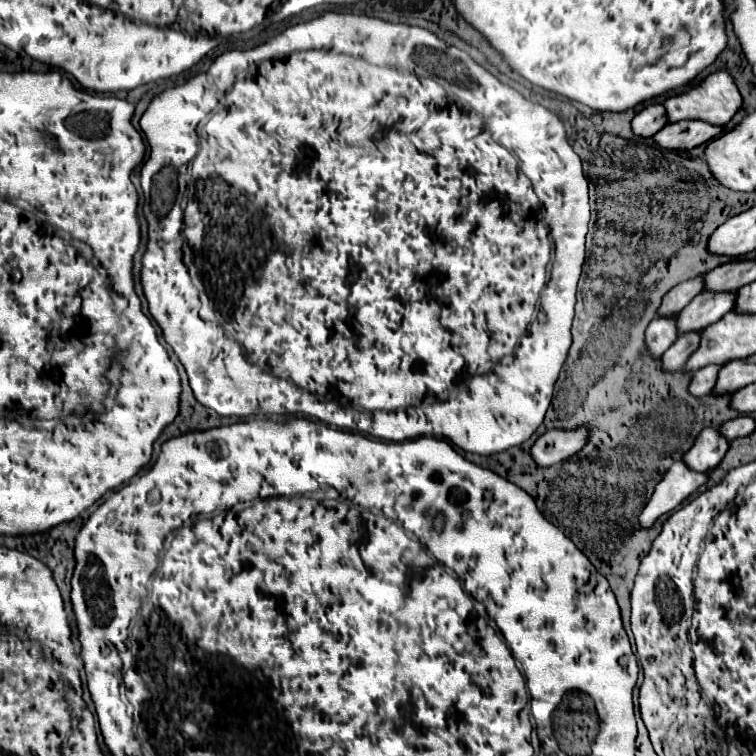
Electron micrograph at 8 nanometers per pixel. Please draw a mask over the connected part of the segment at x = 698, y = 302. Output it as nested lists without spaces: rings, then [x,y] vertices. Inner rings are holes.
[[[702,291],[678,313],[680,333],[684,331],[700,331],[708,325],[720,321],[728,311],[736,307],[736,291]]]

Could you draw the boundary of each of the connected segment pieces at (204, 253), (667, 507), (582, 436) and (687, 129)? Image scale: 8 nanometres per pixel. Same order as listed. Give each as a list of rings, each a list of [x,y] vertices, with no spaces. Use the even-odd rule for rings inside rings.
[[[326,13],[326,15],[322,15],[322,17],[318,17],[318,19],[314,19],[314,21],[310,21],[310,23],[300,23],[300,24],[297,24],[297,25],[294,25],[294,26],[292,26],[292,27],[289,27],[289,28],[288,28],[288,29],[286,29],[286,30],[285,30],[285,31],[284,31],[284,32],[282,32],[282,33],[281,33],[281,34],[279,34],[279,35],[277,35],[277,36],[276,36],[276,37],[274,37],[274,38],[273,38],[273,39],[271,39],[271,40],[270,40],[270,41],[268,41],[268,42],[266,42],[266,43],[264,43],[264,44],[262,44],[262,45],[260,45],[260,46],[257,46],[257,47],[254,47],[254,48],[252,48],[252,49],[249,49],[249,50],[240,50],[240,51],[239,51],[239,50],[238,50],[238,49],[234,49],[234,50],[232,50],[232,51],[228,51],[228,53],[224,53],[224,55],[220,55],[220,57],[218,57],[218,59],[216,59],[216,61],[214,61],[214,63],[212,63],[212,65],[210,65],[210,69],[208,69],[208,71],[206,71],[206,73],[200,73],[200,75],[196,75],[196,77],[192,77],[192,79],[188,79],[188,81],[186,81],[186,83],[182,83],[182,85],[178,85],[178,87],[172,87],[172,89],[168,89],[168,91],[164,91],[164,93],[160,93],[160,95],[158,95],[158,97],[154,97],[154,99],[152,99],[152,101],[150,101],[150,105],[148,105],[148,109],[146,109],[146,111],[144,111],[144,115],[142,115],[142,119],[140,119],[140,127],[142,127],[142,131],[144,131],[144,135],[146,135],[146,139],[148,139],[148,145],[150,145],[150,157],[148,157],[148,161],[146,161],[146,163],[144,163],[144,167],[142,167],[142,170],[141,170],[141,173],[140,173],[140,183],[141,183],[141,187],[142,187],[142,191],[144,191],[144,205],[143,205],[143,212],[144,212],[144,214],[145,214],[145,217],[146,217],[146,220],[147,220],[147,223],[148,223],[148,247],[146,247],[146,253],[144,253],[144,255],[142,255],[142,271],[140,271],[140,283],[142,283],[142,291],[144,291],[144,295],[146,295],[146,301],[148,301],[148,307],[150,307],[150,313],[152,313],[152,317],[154,317],[154,321],[156,321],[156,323],[158,323],[158,327],[160,327],[160,329],[162,329],[162,337],[164,337],[164,341],[166,341],[166,343],[168,343],[168,345],[170,345],[170,347],[172,347],[172,349],[174,349],[174,353],[176,353],[176,357],[178,357],[178,359],[180,359],[180,363],[182,363],[182,365],[184,365],[184,369],[186,369],[186,375],[188,375],[188,381],[190,381],[190,387],[192,387],[192,391],[194,391],[194,397],[196,397],[196,399],[198,399],[198,401],[200,401],[200,403],[202,403],[202,405],[204,405],[204,407],[208,407],[208,409],[212,409],[212,411],[216,411],[216,413],[218,413],[218,415],[222,415],[222,417],[248,417],[248,415],[264,415],[264,413],[266,413],[266,415],[268,415],[268,413],[284,413],[284,415],[294,415],[294,413],[302,413],[302,415],[308,415],[308,417],[314,417],[314,419],[318,419],[318,421],[322,421],[322,423],[328,423],[328,425],[334,425],[334,427],[340,427],[340,429],[350,429],[350,431],[362,431],[362,433],[368,433],[368,435],[372,435],[372,437],[382,437],[382,439],[384,439],[384,441],[404,441],[404,439],[412,439],[412,437],[426,437],[426,435],[434,435],[434,437],[444,437],[444,439],[450,439],[450,441],[452,441],[452,443],[454,443],[454,445],[458,445],[458,447],[460,447],[460,449],[464,449],[464,451],[470,451],[470,453],[478,453],[478,455],[492,455],[492,453],[500,453],[500,451],[506,451],[506,449],[510,449],[510,447],[516,447],[516,445],[522,445],[522,443],[524,443],[524,441],[526,441],[526,439],[530,439],[530,435],[532,435],[532,433],[534,433],[534,431],[536,431],[536,429],[538,429],[538,427],[540,427],[540,423],[542,423],[542,421],[544,421],[544,413],[546,413],[546,409],[548,409],[548,405],[550,405],[550,401],[552,401],[552,391],[554,391],[554,383],[556,383],[556,379],[558,379],[558,375],[560,375],[560,369],[562,369],[562,365],[564,365],[564,361],[566,361],[566,355],[568,355],[568,349],[570,349],[570,343],[572,343],[572,335],[570,335],[570,327],[572,327],[572,319],[574,319],[574,305],[576,305],[576,285],[578,285],[578,279],[580,279],[580,273],[582,273],[582,265],[584,265],[584,237],[586,237],[586,233],[588,233],[588,221],[590,221],[590,205],[588,205],[588,181],[586,181],[586,177],[584,177],[584,171],[582,171],[582,161],[580,161],[580,157],[578,157],[578,155],[576,155],[576,153],[574,153],[574,149],[572,149],[572,147],[570,147],[570,145],[568,145],[568,137],[566,137],[566,129],[564,129],[564,123],[562,123],[562,121],[560,121],[560,119],[558,119],[558,115],[554,115],[554,113],[552,113],[552,111],[548,111],[548,109],[544,109],[544,107],[542,107],[542,105],[538,105],[538,103],[534,103],[534,101],[530,101],[530,99],[526,99],[526,97],[522,97],[522,95],[520,95],[520,93],[518,93],[518,91],[516,91],[516,89],[512,89],[512,87],[510,87],[510,85],[504,85],[504,83],[502,83],[502,81],[498,81],[498,79],[496,79],[496,77],[494,77],[494,75],[492,75],[492,73],[490,73],[490,71],[486,71],[486,69],[484,69],[484,67],[482,67],[482,65],[478,65],[478,63],[476,63],[476,61],[474,61],[474,59],[472,59],[472,57],[470,57],[470,55],[468,55],[468,53],[464,53],[464,51],[460,51],[460,49],[458,49],[458,47],[452,47],[452,45],[446,45],[446,41],[442,41],[442,39],[440,39],[440,37],[436,37],[436,35],[434,35],[434,33],[432,33],[432,31],[428,31],[428,29],[422,29],[422,27],[412,27],[412,25],[404,25],[404,23],[390,23],[390,21],[384,21],[384,19],[378,19],[378,17],[368,17],[368,15],[352,15],[352,13]],[[224,93],[226,93],[226,103],[224,103],[224,109],[222,109],[222,111],[218,111],[218,113],[214,113],[214,115],[212,115],[212,117],[210,117],[210,121],[208,121],[208,123],[206,123],[206,131],[204,131],[204,135],[200,135],[200,143],[198,143],[198,135],[196,135],[196,125],[198,125],[198,123],[200,123],[200,121],[202,121],[202,119],[204,119],[204,117],[206,117],[206,115],[208,115],[208,113],[212,113],[212,111],[214,111],[214,107],[216,107],[216,105],[218,105],[218,101],[220,101],[220,97],[222,97],[222,95],[224,95]],[[190,159],[194,159],[194,161],[192,161],[192,177],[190,177],[190,181],[188,181],[188,187],[187,187],[187,181],[186,181],[186,180],[185,180],[185,179],[184,179],[184,169],[186,169],[186,165],[188,165],[188,161],[190,161]],[[166,165],[170,165],[170,167],[172,167],[172,169],[174,169],[174,171],[176,171],[176,175],[178,175],[178,193],[176,193],[176,201],[174,201],[174,205],[172,205],[172,221],[170,221],[170,219],[166,219],[166,217],[164,217],[164,219],[158,219],[158,217],[154,217],[154,215],[152,215],[152,211],[150,211],[150,189],[152,189],[152,179],[154,179],[154,175],[158,175],[158,173],[160,173],[160,171],[162,171],[162,169],[164,169],[164,167],[166,167]],[[226,187],[232,187],[232,195],[228,195],[228,203],[224,203],[224,199],[218,199],[218,201],[216,201],[216,203],[214,203],[214,197],[216,197],[216,193],[218,193],[218,191],[226,191]],[[224,207],[228,207],[228,227],[224,227]],[[538,209],[540,209],[540,210],[539,210],[539,211],[540,211],[540,212],[539,212],[539,216],[541,216],[541,218],[543,218],[543,219],[542,219],[542,220],[543,220],[543,222],[544,222],[544,223],[545,223],[545,224],[546,224],[546,225],[548,225],[548,229],[550,229],[550,237],[552,237],[552,241],[554,241],[554,263],[552,263],[552,271],[550,271],[550,280],[549,280],[549,281],[548,281],[548,283],[547,283],[547,285],[546,285],[546,265],[548,265],[548,261],[550,261],[550,239],[548,239],[548,229],[546,229],[546,225],[544,225],[544,223],[542,223],[542,221],[540,221],[540,219],[538,219]],[[186,241],[188,241],[188,245],[190,245],[190,249],[192,249],[192,257],[194,257],[194,263],[196,263],[196,267],[190,267],[190,273],[188,273],[188,267],[186,267],[186,263],[184,263],[184,259],[182,259],[182,257],[184,257],[184,247],[186,247]],[[190,275],[192,275],[192,281],[194,281],[194,285],[196,285],[196,287],[198,287],[198,291],[208,291],[208,303],[212,303],[212,311],[216,311],[216,323],[220,323],[220,327],[224,327],[224,331],[228,331],[228,333],[230,333],[230,335],[232,335],[232,337],[234,337],[234,339],[232,339],[232,337],[228,337],[228,335],[226,335],[226,333],[224,333],[224,331],[222,331],[222,329],[220,329],[220,327],[218,327],[218,325],[216,325],[216,323],[210,323],[210,321],[204,321],[204,319],[200,319],[200,315],[198,315],[198,309],[200,309],[200,299],[198,299],[198,291],[196,291],[196,287],[194,287],[194,285],[192,285],[192,281],[190,281]],[[538,295],[540,295],[540,305],[538,305],[538,317],[536,317],[536,321],[532,321],[532,315],[534,315],[534,311],[536,311],[536,301],[538,301]]]
[[[676,461],[670,471],[662,477],[662,481],[656,485],[652,499],[644,507],[640,515],[642,527],[652,527],[652,523],[668,513],[674,511],[686,497],[690,497],[700,485],[704,485],[710,477],[710,471],[698,473],[690,469],[684,461]]]
[[[578,425],[574,429],[550,429],[532,445],[530,453],[540,467],[550,467],[562,459],[576,455],[584,443],[588,443],[588,435],[590,429],[584,425]]]
[[[686,119],[668,123],[654,135],[654,141],[664,149],[692,149],[716,139],[720,133],[724,133],[724,127],[708,125],[698,119]]]

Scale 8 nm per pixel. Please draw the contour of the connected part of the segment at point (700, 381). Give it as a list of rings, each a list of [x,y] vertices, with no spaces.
[[[706,365],[704,369],[698,369],[690,381],[690,393],[692,395],[708,395],[716,387],[720,369],[722,369],[722,365]]]

